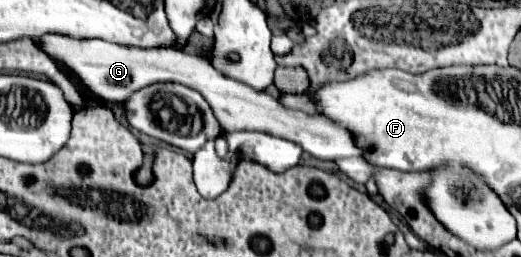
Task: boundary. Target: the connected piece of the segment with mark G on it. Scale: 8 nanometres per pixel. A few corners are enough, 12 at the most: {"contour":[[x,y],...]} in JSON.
{"contour":[[45,35],[41,49],[121,103],[153,83],[199,91],[225,131],[361,157],[353,135],[175,49]]}

